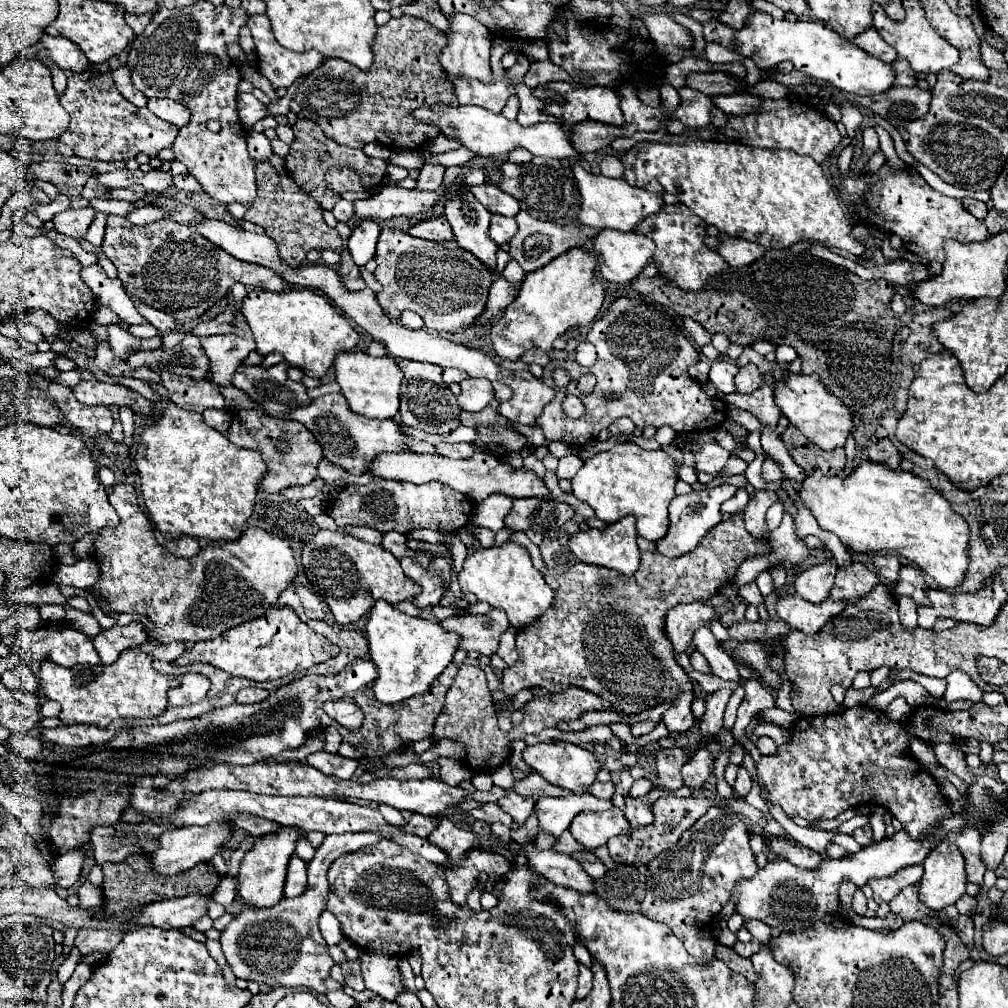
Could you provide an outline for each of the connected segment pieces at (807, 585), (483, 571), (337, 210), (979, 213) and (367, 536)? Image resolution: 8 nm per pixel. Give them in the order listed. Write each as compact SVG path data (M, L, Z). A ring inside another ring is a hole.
M831 562L811 566L799 572L799 578L793 584L795 592L809 602L823 602L829 596L829 590L833 588L835 574L837 574L837 566L833 566Z
M505 542L503 546L473 550L459 572L461 590L473 592L477 600L489 602L493 608L503 610L515 628L523 628L541 616L553 602L553 590L545 582L543 574L533 568L529 552L517 542Z
M341 198L341 200L335 204L333 214L335 214L335 218L337 218L339 222L347 222L347 220L351 220L351 218L355 216L355 212L353 212L353 202Z
M963 198L963 206L975 216L975 218L979 218L979 220L983 220L985 216L987 216L987 206L983 204L983 202L979 202L979 200L975 200L975 198Z
M349 526L347 532L353 534L353 536L357 536L357 538L361 538L361 540L373 542L373 544L381 544L381 536L383 536L383 532L379 532L379 530L373 530L373 528L357 528L357 526L355 528Z

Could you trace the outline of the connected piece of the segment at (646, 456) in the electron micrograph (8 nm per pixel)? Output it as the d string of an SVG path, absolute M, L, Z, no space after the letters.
M619 442L611 450L599 452L593 458L589 458L581 466L581 470L575 474L575 478L571 478L571 488L573 488L575 498L587 502L595 510L595 516L599 520L617 522L623 516L633 514L637 518L639 536L643 536L651 542L657 542L667 534L667 528L669 528L667 506L675 498L675 482L677 482L673 466L675 466L675 458L663 450L643 450L641 446L637 446L633 442Z

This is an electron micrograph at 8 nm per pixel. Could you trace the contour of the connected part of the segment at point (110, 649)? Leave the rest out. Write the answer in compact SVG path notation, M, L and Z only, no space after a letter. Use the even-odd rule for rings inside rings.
M127 624L127 626L113 626L109 630L101 630L95 638L95 650L101 656L103 664L113 664L119 654L127 648L137 648L147 640L141 624Z

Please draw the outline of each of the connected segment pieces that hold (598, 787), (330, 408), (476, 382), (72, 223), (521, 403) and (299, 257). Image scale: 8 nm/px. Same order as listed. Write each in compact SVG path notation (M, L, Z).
M597 782L597 784L593 784L591 788L589 788L589 792L593 794L593 796L599 796L599 798L613 798L613 794L615 794L615 784L613 782Z
M327 394L317 398L313 404L297 408L289 414L291 420L299 420L301 424L305 424L317 438L317 442L321 444L325 458L335 464L341 466L343 470L347 470L353 476L361 476L365 472L369 472L369 464L373 464L373 460L379 454L385 452L409 452L407 448L407 440L415 440L413 436L409 436L407 432L401 430L401 424L397 424L395 420L369 420L367 416L355 414L349 406L343 394Z
M467 378L461 384L461 394L457 396L457 402L461 410L479 412L493 400L493 386L485 378Z
M85 206L85 208L79 208L79 210L69 208L69 210L53 216L53 226L55 226L57 232L71 236L75 240L81 240L95 216L97 216L97 210L91 208L91 206Z
M505 372L501 380L505 380L513 388L513 398L509 402L501 402L499 406L501 416L509 418L513 424L535 426L535 418L555 396L553 388L535 378L531 372Z
M269 160L257 162L257 198L251 204L251 208L245 212L245 220L265 228L265 234L269 234L277 242L279 256L289 268L303 266L303 262L311 250L329 248L341 256L339 274L343 276L345 288L349 288L349 290L365 288L365 280L361 278L357 264L353 264L347 248L343 246L339 232L325 224L323 208L309 194L301 192L301 188L293 182L293 178L289 174L279 174L271 166Z

